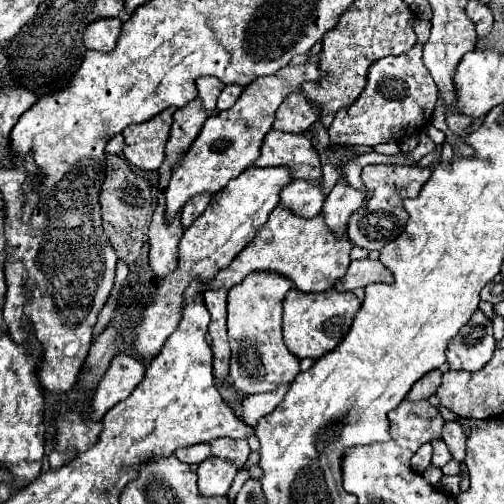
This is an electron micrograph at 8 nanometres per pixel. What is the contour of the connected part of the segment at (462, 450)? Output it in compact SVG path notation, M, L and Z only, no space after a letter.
M452 421L452 423L446 423L446 425L442 427L442 439L444 439L444 443L448 445L452 457L454 457L458 463L462 463L464 457L466 457L466 433L464 433L462 425L458 425L458 423L454 423L454 421Z

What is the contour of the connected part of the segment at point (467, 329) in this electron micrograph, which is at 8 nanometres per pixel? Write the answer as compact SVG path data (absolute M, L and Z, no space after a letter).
M482 311L474 313L470 323L462 327L462 333L450 341L450 349L446 351L450 369L480 371L492 359L494 345L496 341L492 337L492 323Z

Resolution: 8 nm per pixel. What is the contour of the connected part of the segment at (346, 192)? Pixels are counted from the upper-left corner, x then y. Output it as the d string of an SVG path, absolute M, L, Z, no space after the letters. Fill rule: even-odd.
M344 179L336 183L336 187L330 191L324 203L324 219L330 225L330 229L336 235L342 235L346 231L348 219L352 211L362 207L366 201L366 195L354 187L350 187Z

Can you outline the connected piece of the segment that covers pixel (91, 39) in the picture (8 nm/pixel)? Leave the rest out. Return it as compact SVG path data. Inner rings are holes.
M106 17L92 21L84 31L84 47L108 53L114 49L122 21L118 17Z

